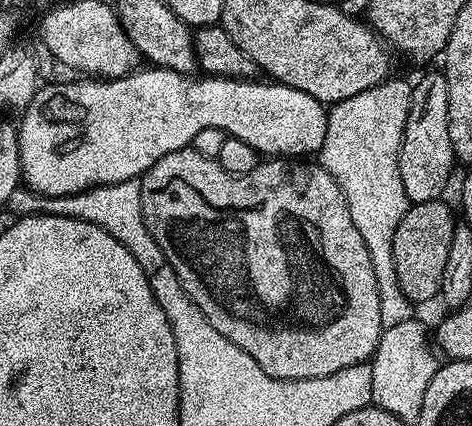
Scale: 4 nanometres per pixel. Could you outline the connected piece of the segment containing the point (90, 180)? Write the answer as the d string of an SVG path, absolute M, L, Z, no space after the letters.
M144 66L132 72L128 76L120 76L117 80L106 80L103 78L72 78L67 82L45 83L36 93L29 106L18 120L18 131L20 133L20 175L23 183L29 189L44 196L68 196L78 195L79 192L86 191L88 188L102 187L103 184L124 183L127 180L135 180L150 170L154 162L166 158L166 154L174 154L178 150L189 147L194 138L202 130L217 128L218 131L234 138L242 138L254 150L264 158L312 158L319 153L325 141L327 120L329 109L318 98L310 98L302 90L294 90L294 86L277 84L275 82L265 82L263 79L254 80L231 80L225 76L205 75L204 80L195 80L197 77L192 74L175 72L169 68L158 68L155 66Z

